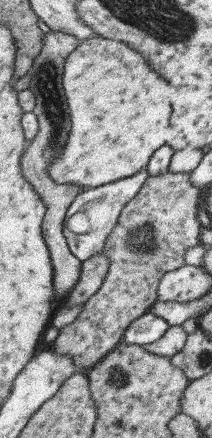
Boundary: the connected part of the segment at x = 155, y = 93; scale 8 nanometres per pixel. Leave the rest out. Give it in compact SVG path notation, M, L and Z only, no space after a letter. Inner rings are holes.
M99 35L81 41L67 57L62 84L73 127L63 151L47 166L47 173L55 183L73 183L88 189L131 177L145 170L155 151L165 146L171 117L171 105L165 97L169 87L147 67L141 55L125 43Z

